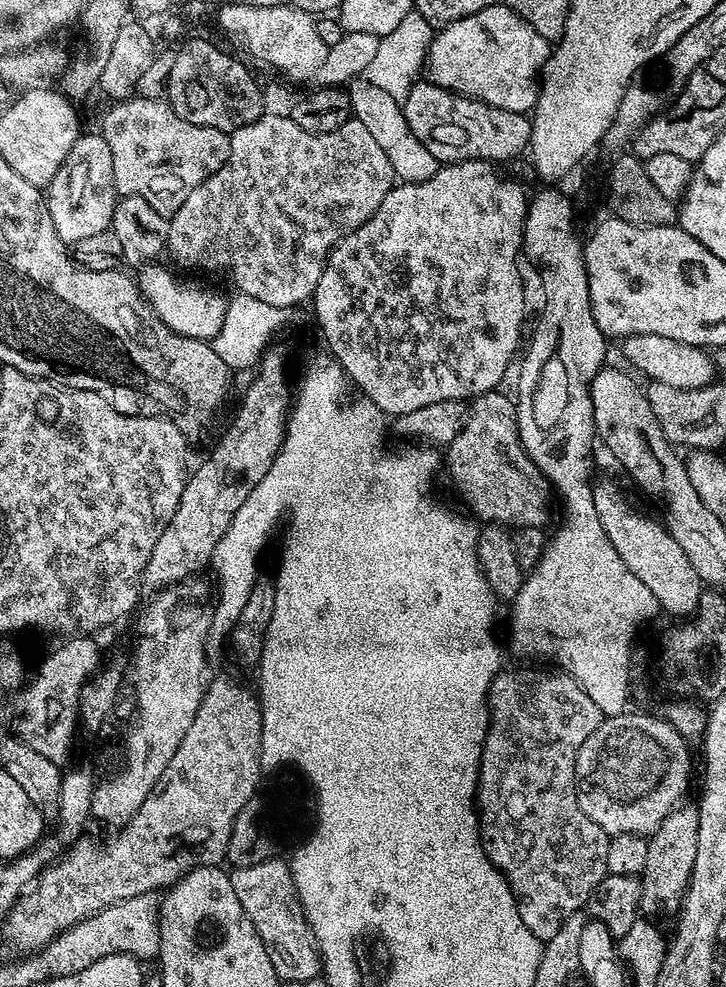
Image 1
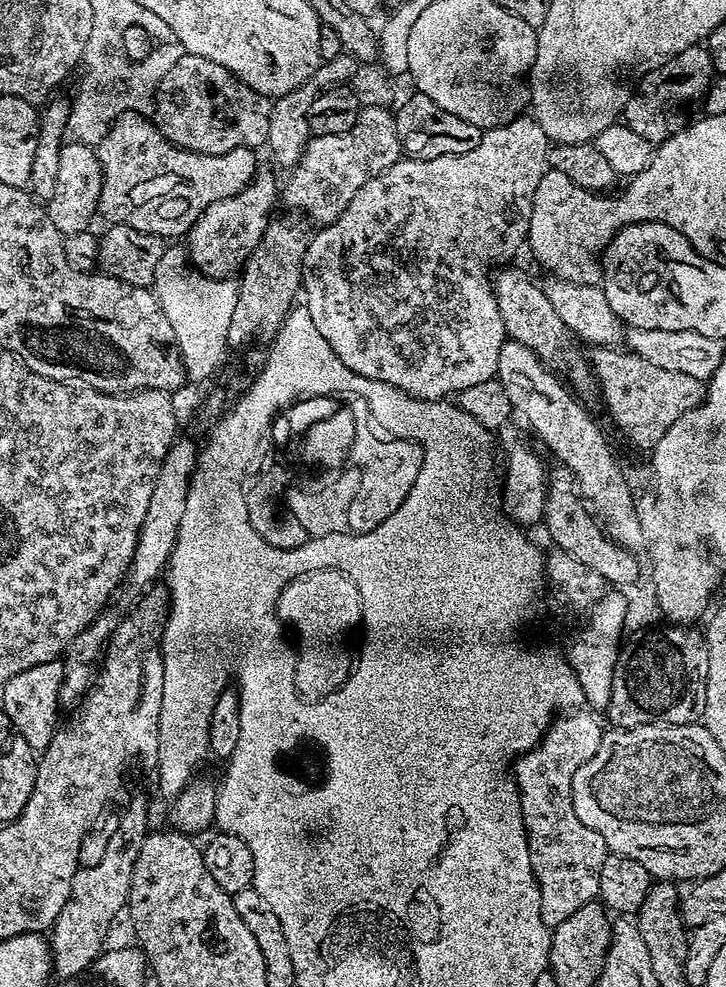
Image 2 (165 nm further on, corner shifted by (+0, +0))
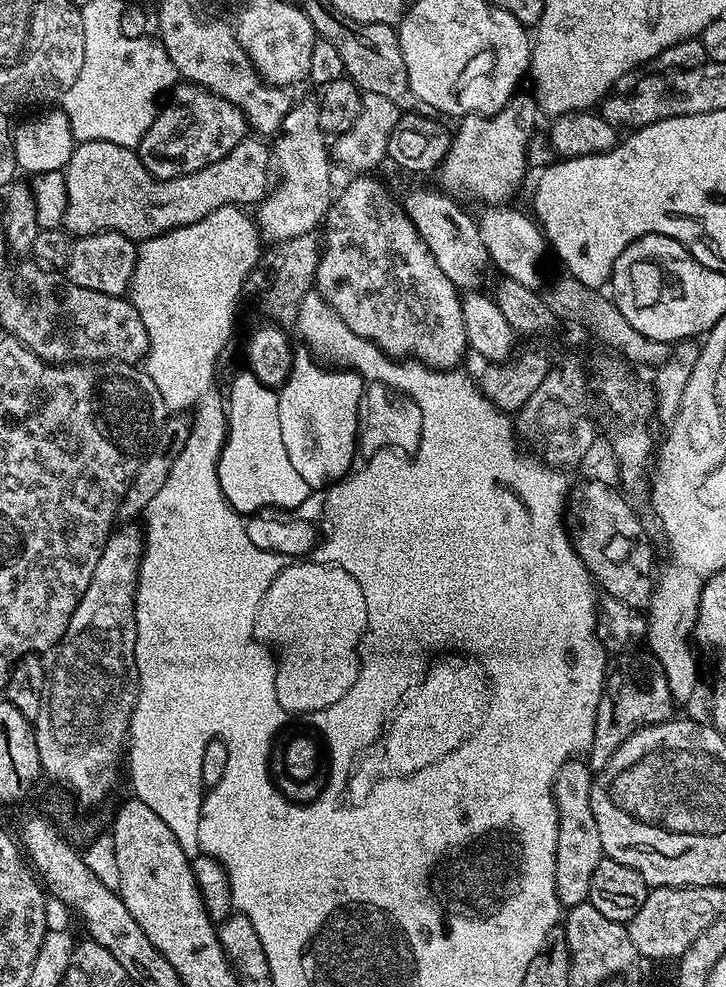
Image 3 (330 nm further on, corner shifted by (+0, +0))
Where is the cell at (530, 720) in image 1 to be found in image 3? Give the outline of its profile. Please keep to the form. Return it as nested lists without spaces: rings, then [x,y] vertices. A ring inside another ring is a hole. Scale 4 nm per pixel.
[[[580,758],[569,759],[560,767],[560,773],[552,781],[552,797],[558,814],[558,850],[556,851],[556,893],[565,909],[587,901],[590,894],[590,878],[600,860],[605,859],[602,838],[598,834],[598,822],[590,810],[590,790],[594,772]]]

